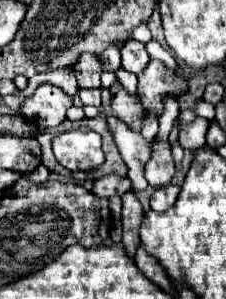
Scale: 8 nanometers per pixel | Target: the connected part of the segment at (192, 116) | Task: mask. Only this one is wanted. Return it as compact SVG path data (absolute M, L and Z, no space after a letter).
M181 110L177 118L177 128L179 128L179 144L185 150L199 150L205 146L209 120L199 118L193 110Z

